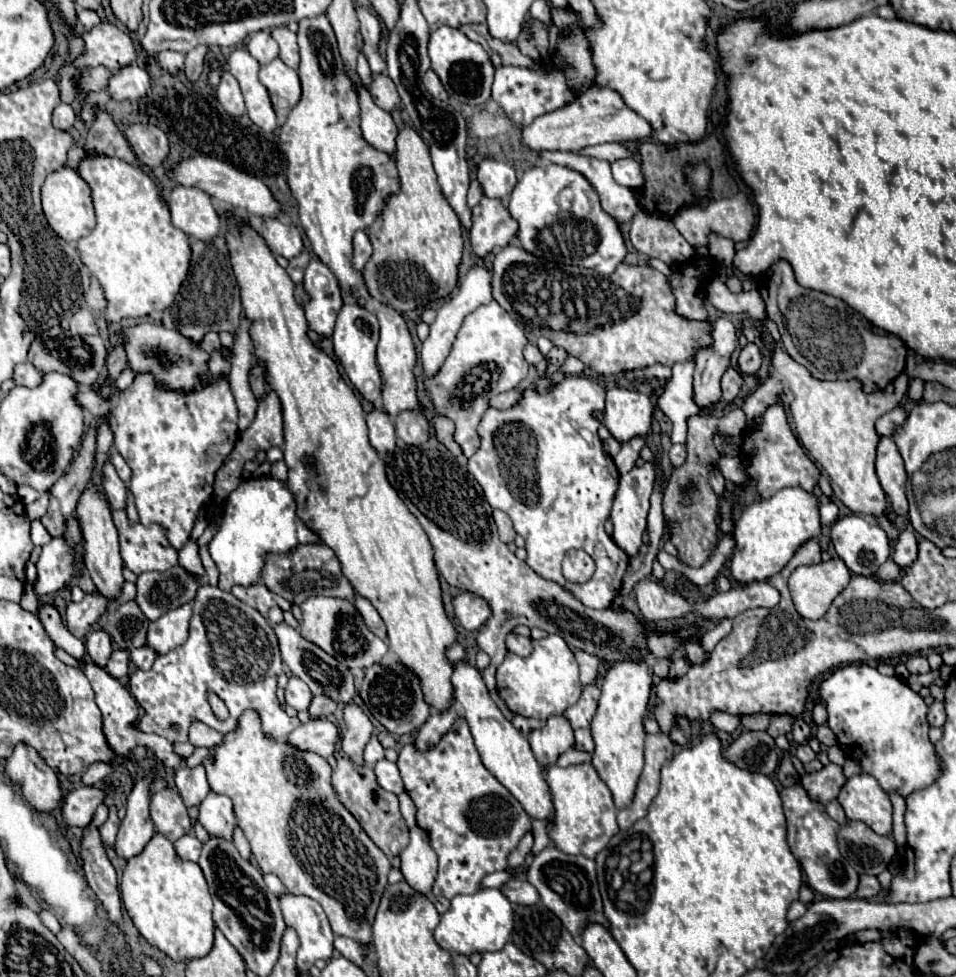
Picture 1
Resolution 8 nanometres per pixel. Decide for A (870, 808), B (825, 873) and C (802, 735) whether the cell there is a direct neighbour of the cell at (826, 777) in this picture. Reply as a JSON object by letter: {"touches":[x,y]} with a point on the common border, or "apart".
{"A":{"touches":[842,787]},"B":{"touches":[809,794]},"C":"apart"}

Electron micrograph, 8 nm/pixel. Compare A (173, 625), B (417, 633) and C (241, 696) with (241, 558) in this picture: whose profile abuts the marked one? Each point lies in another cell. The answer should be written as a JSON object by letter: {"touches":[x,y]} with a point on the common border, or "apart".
{"A":"apart","B":{"touches":[300,516]},"C":{"touches":[222,589]}}

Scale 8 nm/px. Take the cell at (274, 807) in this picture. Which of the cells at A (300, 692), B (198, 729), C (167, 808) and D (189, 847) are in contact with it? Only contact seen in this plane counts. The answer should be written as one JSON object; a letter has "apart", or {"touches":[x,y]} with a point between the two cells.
{"A":"apart","B":{"touches":[216,744]},"C":"apart","D":"apart"}

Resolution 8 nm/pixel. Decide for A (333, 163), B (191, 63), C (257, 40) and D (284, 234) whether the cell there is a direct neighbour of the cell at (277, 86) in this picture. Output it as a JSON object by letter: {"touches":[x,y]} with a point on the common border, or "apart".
{"A":{"touches":[300,95]},"B":"apart","C":{"touches":[268,62]},"D":"apart"}

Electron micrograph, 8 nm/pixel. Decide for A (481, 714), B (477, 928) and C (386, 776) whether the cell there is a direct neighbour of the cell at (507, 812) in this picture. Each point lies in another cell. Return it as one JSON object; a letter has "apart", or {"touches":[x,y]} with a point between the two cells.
{"A":{"touches":[491,772]},"B":{"touches":[466,893]},"C":{"touches":[401,777]}}

